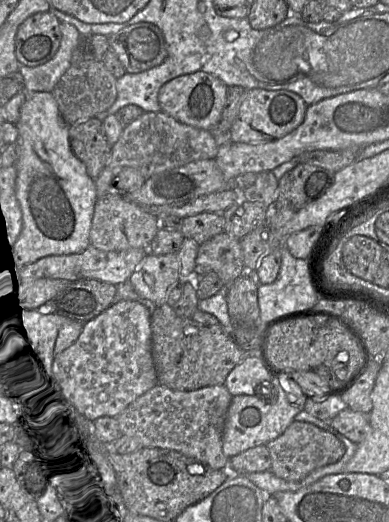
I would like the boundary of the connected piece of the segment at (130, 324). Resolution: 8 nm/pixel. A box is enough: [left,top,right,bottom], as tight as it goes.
[52,300,158,422]

